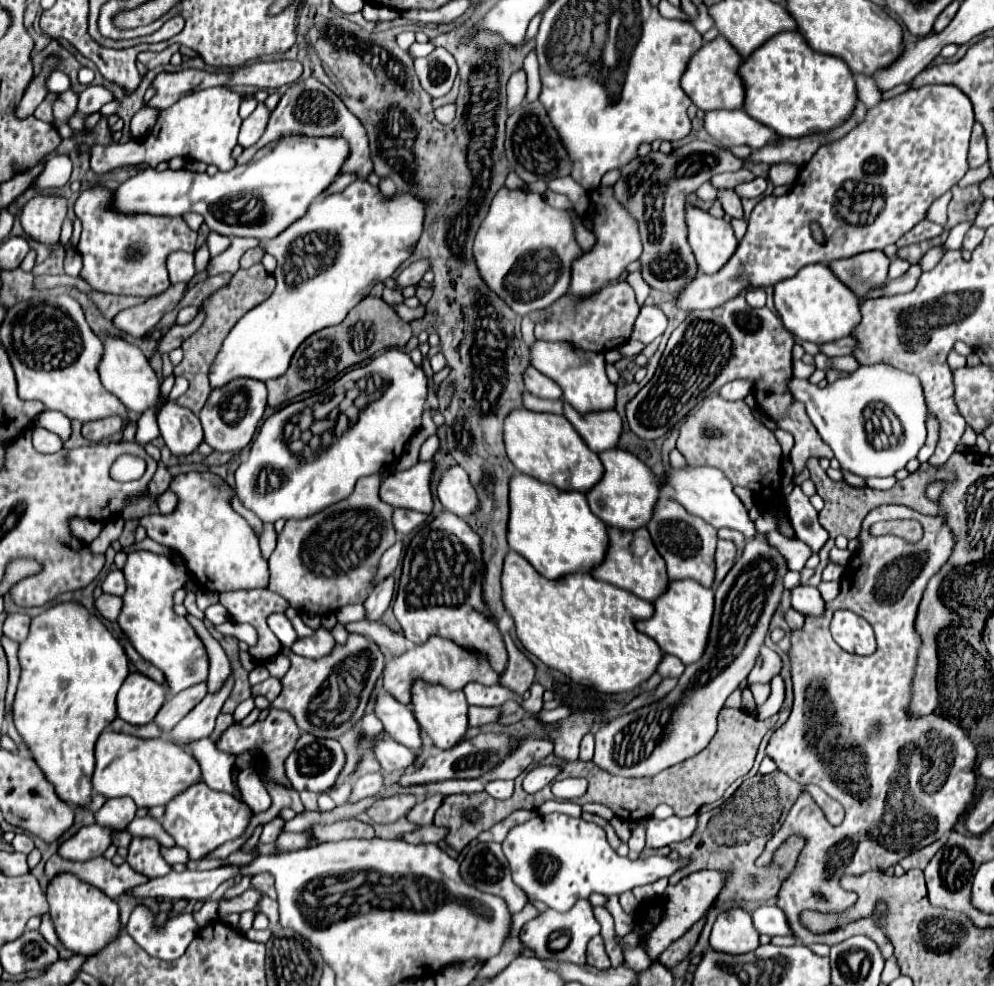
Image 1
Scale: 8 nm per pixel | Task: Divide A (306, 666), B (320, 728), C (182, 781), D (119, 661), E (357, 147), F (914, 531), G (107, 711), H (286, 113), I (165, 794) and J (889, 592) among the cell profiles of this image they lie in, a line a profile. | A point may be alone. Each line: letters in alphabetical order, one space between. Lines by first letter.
A B
C I
D G
E H
F
J

